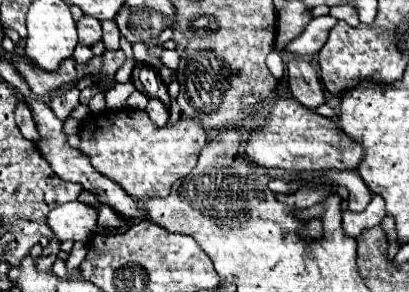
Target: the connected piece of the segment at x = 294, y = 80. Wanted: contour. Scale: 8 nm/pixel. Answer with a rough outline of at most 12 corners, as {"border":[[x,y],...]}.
{"border":[[308,61],[288,63],[292,97],[310,109],[326,103],[316,69]]}

